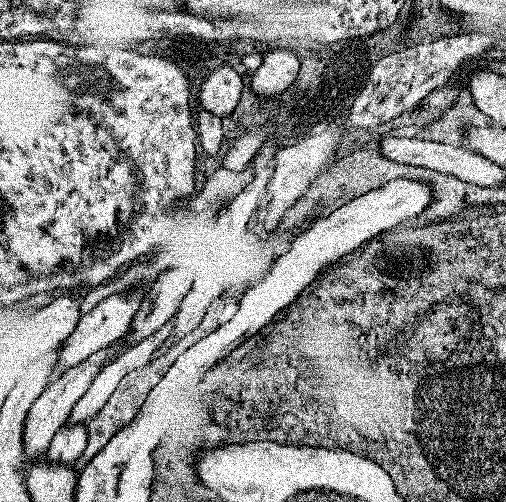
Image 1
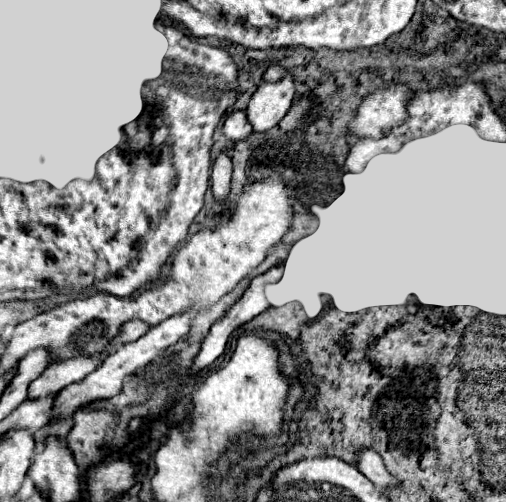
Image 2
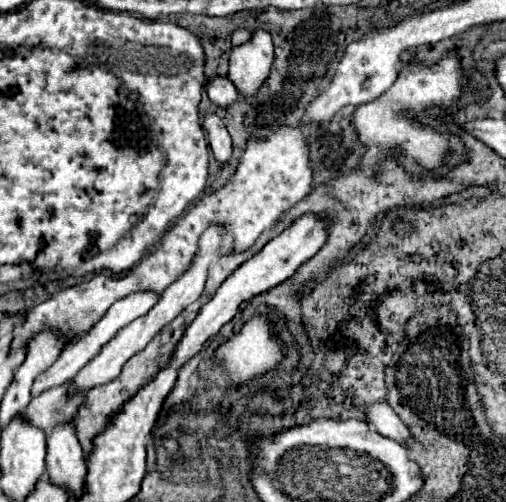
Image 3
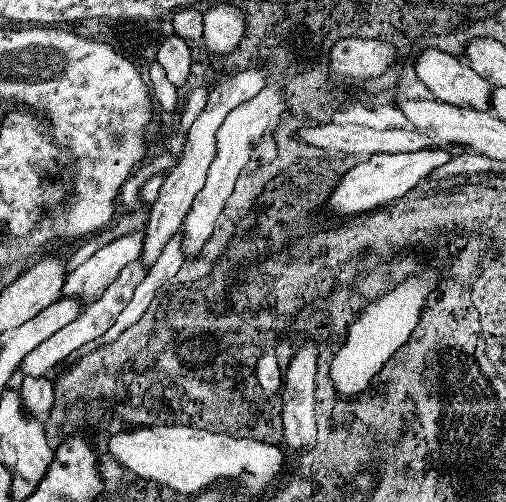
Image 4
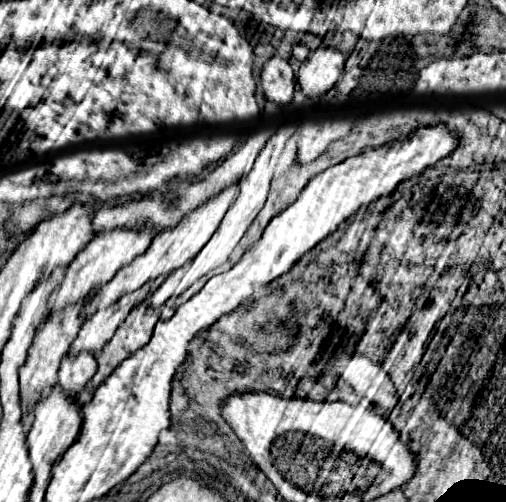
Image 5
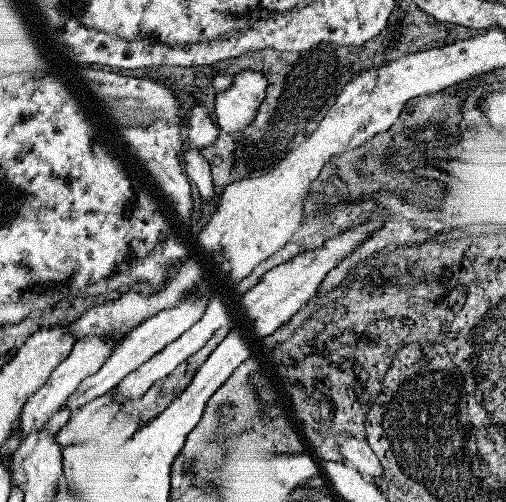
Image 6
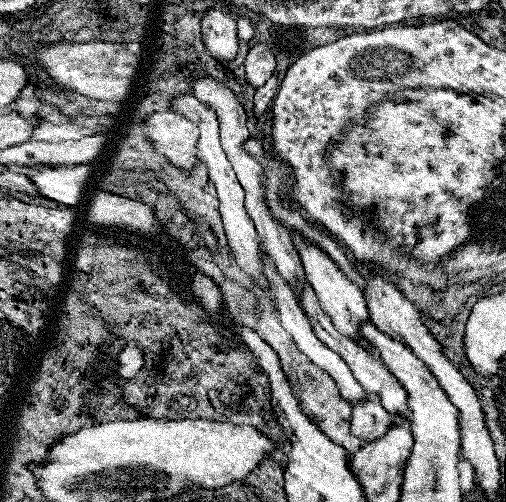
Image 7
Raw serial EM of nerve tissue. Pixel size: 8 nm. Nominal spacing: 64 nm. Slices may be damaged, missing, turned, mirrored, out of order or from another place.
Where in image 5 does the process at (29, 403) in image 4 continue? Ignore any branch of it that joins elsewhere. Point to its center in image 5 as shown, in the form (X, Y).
(74, 376)

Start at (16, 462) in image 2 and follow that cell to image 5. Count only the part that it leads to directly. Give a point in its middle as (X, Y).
(40, 374)

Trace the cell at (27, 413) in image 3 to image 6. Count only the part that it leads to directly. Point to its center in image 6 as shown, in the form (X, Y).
(86, 425)

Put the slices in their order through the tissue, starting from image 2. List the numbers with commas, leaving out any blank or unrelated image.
2, 3, 6, 5, 1, 7, 4

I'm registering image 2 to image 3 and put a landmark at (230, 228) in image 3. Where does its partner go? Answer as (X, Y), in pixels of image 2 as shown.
(218, 259)

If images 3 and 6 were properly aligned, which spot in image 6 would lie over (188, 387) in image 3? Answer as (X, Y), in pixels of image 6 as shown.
(213, 413)

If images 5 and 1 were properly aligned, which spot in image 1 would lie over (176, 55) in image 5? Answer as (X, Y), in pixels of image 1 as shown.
(117, 103)

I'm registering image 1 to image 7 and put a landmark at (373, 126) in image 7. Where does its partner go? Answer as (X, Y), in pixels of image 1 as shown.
(90, 147)

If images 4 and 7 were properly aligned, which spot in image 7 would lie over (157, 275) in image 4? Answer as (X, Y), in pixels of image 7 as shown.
(273, 271)

